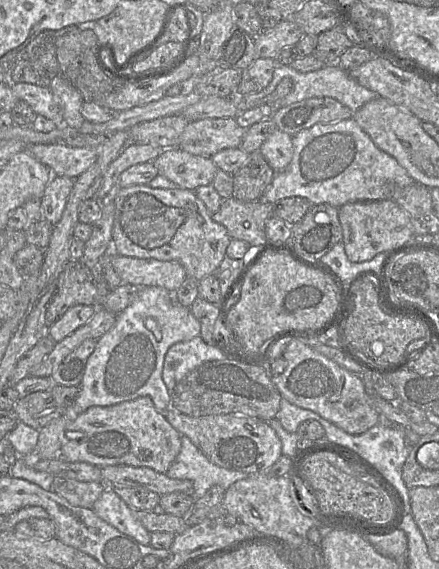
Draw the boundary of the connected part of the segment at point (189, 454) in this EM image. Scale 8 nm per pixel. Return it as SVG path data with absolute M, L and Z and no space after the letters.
M182 435L181 450L166 475L172 479L192 481L191 496L197 501L211 487L220 486L226 491L232 484L245 479L249 474L215 465L187 436Z

